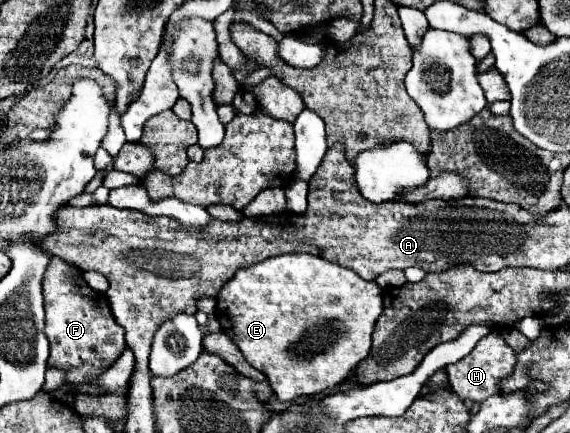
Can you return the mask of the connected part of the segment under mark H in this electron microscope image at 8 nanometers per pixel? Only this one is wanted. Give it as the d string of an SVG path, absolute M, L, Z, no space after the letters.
M489 334L485 336L463 360L449 364L445 368L447 376L449 376L449 386L451 390L463 398L463 400L473 400L473 402L483 402L489 396L497 394L497 382L511 376L513 368L515 368L515 350L509 348L503 340L501 334Z

